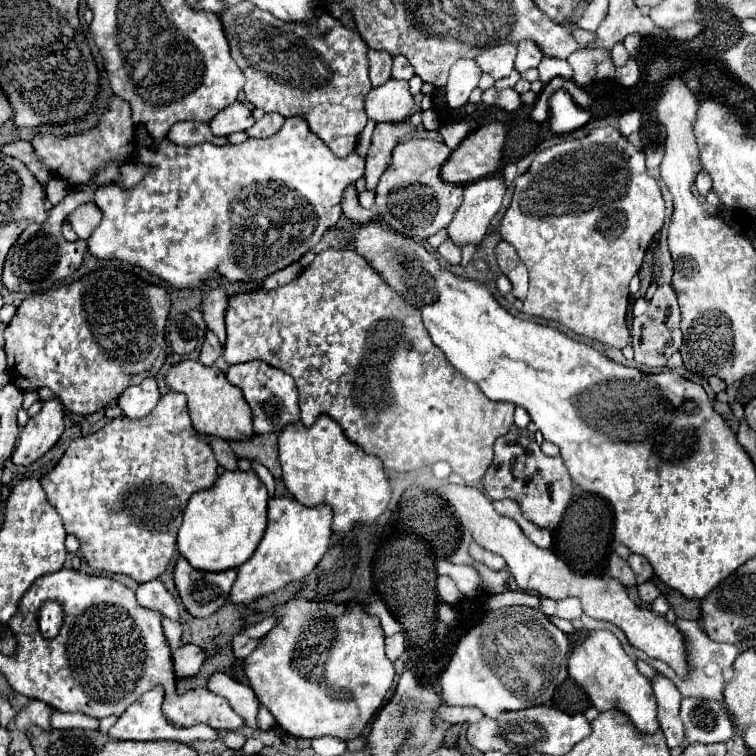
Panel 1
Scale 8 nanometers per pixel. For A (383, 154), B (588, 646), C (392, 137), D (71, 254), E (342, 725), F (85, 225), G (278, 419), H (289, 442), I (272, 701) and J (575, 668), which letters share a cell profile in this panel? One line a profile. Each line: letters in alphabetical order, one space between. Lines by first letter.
A C
B J
D
E I
F
G
H

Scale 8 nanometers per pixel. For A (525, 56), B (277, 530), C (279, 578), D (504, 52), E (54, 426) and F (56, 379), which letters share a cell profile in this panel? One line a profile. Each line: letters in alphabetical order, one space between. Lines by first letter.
A
B C
D
E
F

